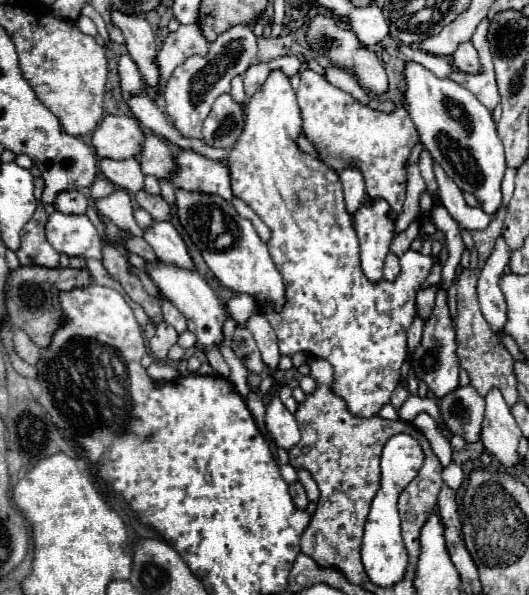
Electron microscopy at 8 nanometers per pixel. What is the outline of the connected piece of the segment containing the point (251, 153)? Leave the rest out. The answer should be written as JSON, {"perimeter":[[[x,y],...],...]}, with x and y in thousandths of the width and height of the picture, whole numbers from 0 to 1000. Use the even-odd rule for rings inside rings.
{"perimeter":[[[518,119],[465,176],[461,220],[450,240],[431,254],[439,321],[442,331],[457,334],[514,388],[507,418],[537,466],[541,513],[533,526],[514,526],[514,519],[507,519],[499,529],[526,566],[529,593],[552,600],[556,593],[575,590],[601,603],[624,607],[635,637],[628,647],[631,661],[654,674],[662,694],[677,701],[703,701],[726,677],[737,674],[737,661],[752,647],[756,617],[771,597],[767,556],[786,533],[786,492],[813,459],[817,429],[767,422],[754,434],[758,459],[749,472],[699,476],[681,452],[677,402],[665,365],[650,348],[643,297],[601,264],[571,257],[560,247],[556,234],[571,224],[567,210],[567,187],[548,133],[529,119]]]}

